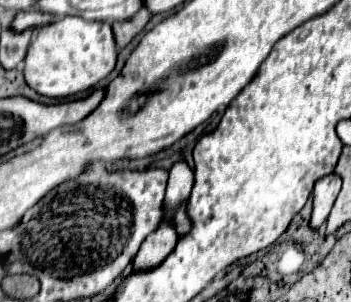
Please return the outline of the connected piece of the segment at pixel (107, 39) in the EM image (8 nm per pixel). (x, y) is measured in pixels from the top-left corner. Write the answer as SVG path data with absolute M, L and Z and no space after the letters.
M64 17L42 27L30 41L24 59L24 79L38 95L64 99L88 91L108 77L116 65L114 33L108 23L86 21L80 17Z

